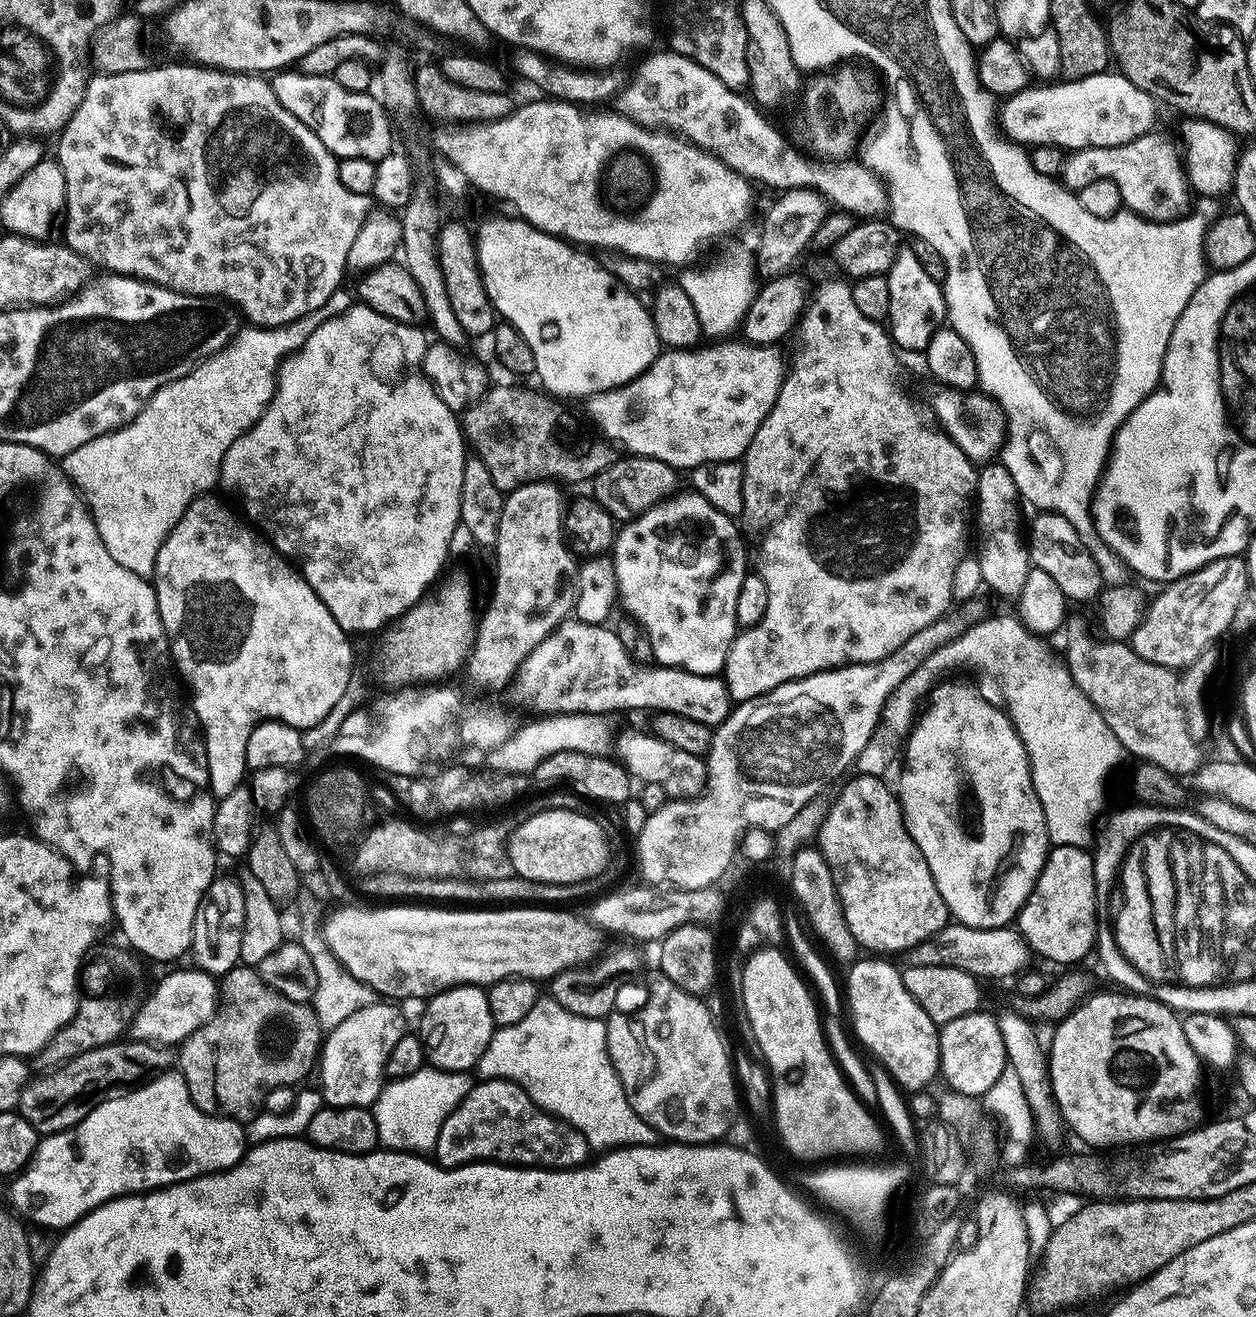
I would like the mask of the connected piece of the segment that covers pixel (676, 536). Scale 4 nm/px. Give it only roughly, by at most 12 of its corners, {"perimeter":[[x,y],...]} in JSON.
{"perimeter":[[682,492],[627,521],[618,596],[657,665],[723,673],[750,552]]}

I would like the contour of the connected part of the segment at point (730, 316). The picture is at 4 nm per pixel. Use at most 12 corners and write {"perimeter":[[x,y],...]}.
{"perimeter":[[736,256],[678,283],[700,331],[741,327],[758,291],[751,259]]}

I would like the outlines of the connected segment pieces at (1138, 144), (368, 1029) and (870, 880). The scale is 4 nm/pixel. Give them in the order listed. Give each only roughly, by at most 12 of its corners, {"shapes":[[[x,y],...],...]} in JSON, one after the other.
{"shapes":[[[1159,131],[1069,151],[1070,192],[1110,178],[1148,220],[1189,211],[1178,148]],[[392,1002],[362,1006],[323,1037],[327,1107],[368,1108],[406,1034]],[[857,775],[820,828],[846,926],[915,950],[950,913],[893,789]]]}

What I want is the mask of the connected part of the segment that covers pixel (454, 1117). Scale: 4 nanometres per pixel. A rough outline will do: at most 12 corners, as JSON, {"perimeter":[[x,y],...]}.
{"perimeter":[[509,1080],[442,1122],[442,1168],[579,1168],[586,1138]]}

